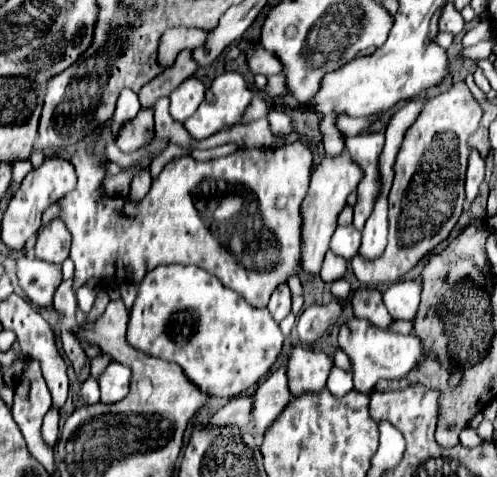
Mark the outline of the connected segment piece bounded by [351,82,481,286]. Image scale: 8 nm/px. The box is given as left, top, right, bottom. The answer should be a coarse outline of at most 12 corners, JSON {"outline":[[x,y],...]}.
{"outline":[[465,82],[427,100],[389,192],[389,244],[355,256],[363,286],[401,280],[463,212]]}

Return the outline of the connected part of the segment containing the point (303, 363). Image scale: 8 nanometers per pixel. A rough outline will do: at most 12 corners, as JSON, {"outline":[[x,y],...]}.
{"outline":[[293,348],[289,390],[321,392],[333,368],[325,352]]}

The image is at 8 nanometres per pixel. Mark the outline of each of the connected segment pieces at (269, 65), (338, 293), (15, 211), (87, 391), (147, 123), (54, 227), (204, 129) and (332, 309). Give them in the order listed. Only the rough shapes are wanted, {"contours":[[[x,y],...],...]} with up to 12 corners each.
{"contours":[[[243,40],[253,74],[281,74],[281,62],[261,44]],[[345,279],[331,284],[331,293],[337,298],[350,295],[350,285]],[[47,158],[15,190],[1,224],[21,250],[41,214],[77,184],[69,160]],[[95,378],[81,384],[85,404],[99,402],[99,388]],[[153,108],[139,114],[119,132],[117,148],[133,152],[155,134]],[[61,218],[37,236],[35,256],[53,264],[69,258],[71,234]],[[237,72],[213,80],[183,126],[203,140],[239,124],[251,90]],[[337,302],[309,306],[297,320],[301,342],[315,342],[337,322]]]}

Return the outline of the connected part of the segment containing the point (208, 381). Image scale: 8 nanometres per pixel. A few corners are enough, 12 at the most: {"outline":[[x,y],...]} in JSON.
{"outline":[[161,265],[127,340],[229,398],[285,336],[209,272]]}

